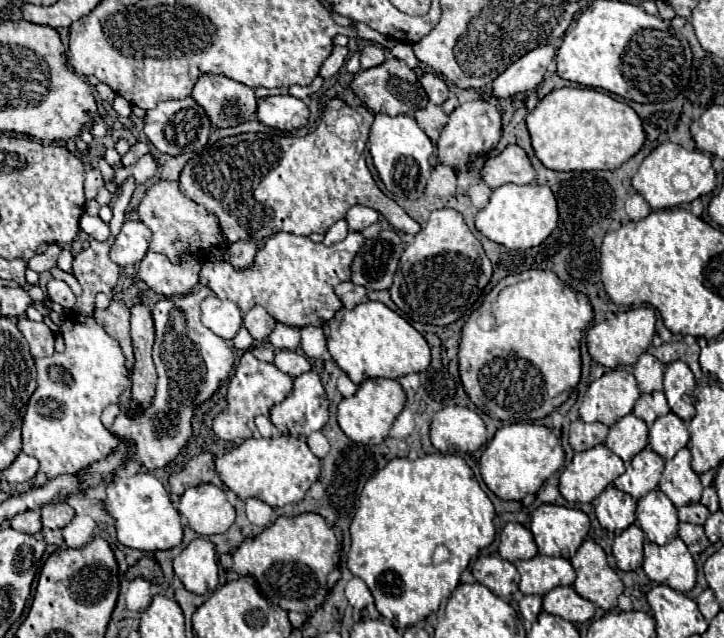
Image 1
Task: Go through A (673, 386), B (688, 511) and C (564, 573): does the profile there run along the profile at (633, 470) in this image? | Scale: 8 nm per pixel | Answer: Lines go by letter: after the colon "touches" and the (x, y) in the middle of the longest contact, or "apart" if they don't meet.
A: apart
B: apart
C: apart

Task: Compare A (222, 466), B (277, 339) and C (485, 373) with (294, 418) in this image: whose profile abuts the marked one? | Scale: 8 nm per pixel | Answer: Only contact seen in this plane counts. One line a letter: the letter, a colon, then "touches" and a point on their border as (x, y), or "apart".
A: touches (291, 435)
B: apart
C: apart

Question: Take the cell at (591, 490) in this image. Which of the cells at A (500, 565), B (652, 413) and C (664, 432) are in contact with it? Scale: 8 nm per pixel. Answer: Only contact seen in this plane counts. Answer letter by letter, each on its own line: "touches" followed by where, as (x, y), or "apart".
A: apart
B: apart
C: apart

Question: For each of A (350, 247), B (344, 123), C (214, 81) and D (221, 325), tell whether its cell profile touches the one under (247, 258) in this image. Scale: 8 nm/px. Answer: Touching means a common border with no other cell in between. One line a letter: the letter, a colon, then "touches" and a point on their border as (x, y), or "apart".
A: touches (248, 267)
B: touches (244, 239)
C: apart
D: apart

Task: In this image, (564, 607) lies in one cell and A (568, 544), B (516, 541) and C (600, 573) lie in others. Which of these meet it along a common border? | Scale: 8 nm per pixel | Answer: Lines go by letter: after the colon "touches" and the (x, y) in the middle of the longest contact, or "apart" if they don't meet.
A: apart
B: apart
C: touches (583, 597)

